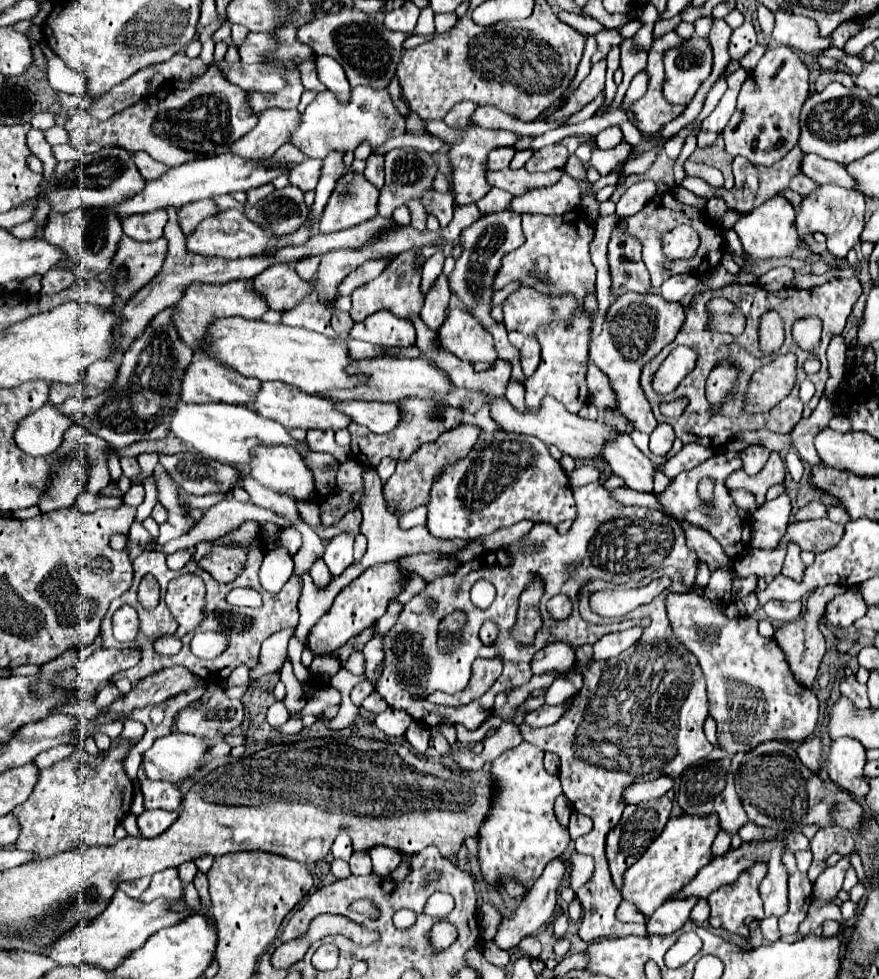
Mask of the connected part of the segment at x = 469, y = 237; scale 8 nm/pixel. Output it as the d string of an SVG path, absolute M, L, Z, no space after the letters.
M505 209L499 213L489 213L489 215L481 215L473 225L465 227L461 233L461 247L463 253L459 257L459 261L455 263L455 269L449 277L449 285L451 291L465 303L465 307L483 323L483 327L493 335L495 339L495 349L499 353L499 359L511 363L511 381L517 383L525 383L523 377L523 369L519 365L519 349L515 349L508 339L508 331L503 323L495 323L491 317L491 281L493 277L485 277L485 275L495 275L503 255L507 255L509 251L515 251L519 245L523 245L525 235L521 229L521 215L515 213L513 209Z

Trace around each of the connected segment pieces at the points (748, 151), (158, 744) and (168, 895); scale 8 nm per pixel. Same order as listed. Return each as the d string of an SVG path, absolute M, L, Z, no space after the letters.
M781 45L767 49L757 67L749 71L739 97L737 109L723 129L725 149L731 155L747 157L757 165L773 165L785 157L799 139L799 111L809 97L809 69L795 51Z
M173 731L161 737L143 755L143 767L149 779L181 783L191 779L205 763L211 743L197 735Z
M165 869L153 875L149 889L143 891L139 897L141 903L151 903L153 899L179 899L183 895L183 885L177 875L177 869Z

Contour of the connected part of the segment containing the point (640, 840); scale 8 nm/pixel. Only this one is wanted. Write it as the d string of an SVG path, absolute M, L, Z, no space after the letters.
M665 795L655 801L645 801L643 805L629 805L623 809L623 817L619 825L615 825L611 833L607 833L607 841L605 841L607 861L617 889L623 885L625 869L631 867L645 853L645 849L651 845L651 841L655 841L655 837L659 837L659 833L665 829L665 823L669 821L669 815L671 815L671 801Z

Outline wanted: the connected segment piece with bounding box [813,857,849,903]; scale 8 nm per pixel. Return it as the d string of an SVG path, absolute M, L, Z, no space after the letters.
M843 857L837 865L827 867L825 873L813 885L813 897L821 899L821 901L827 901L827 903L835 901L837 893L841 891L843 877L845 877L847 869L849 869L849 857Z

